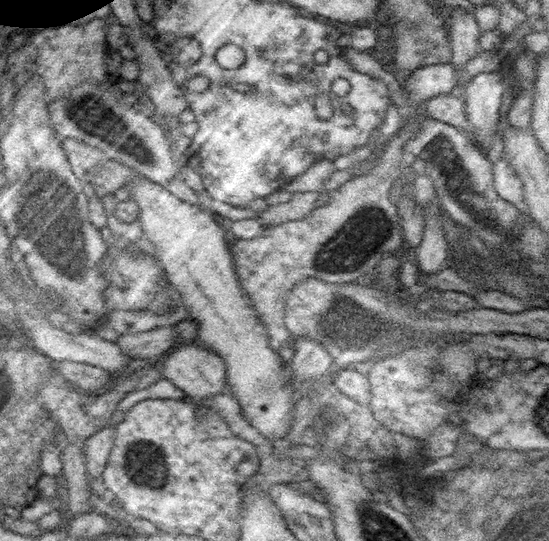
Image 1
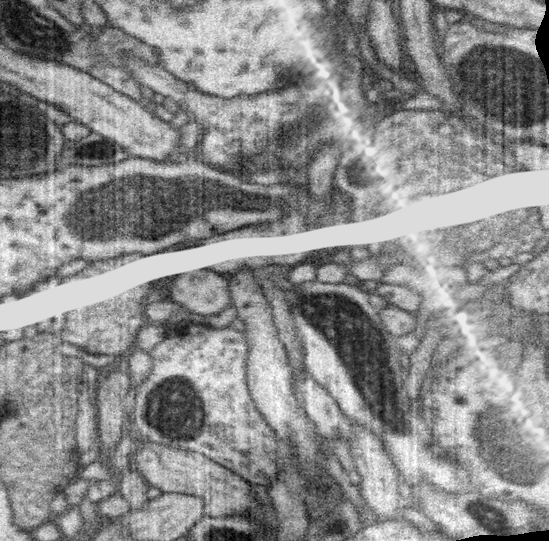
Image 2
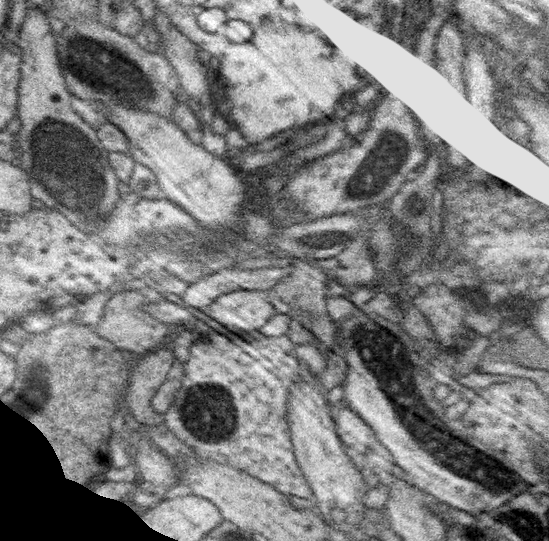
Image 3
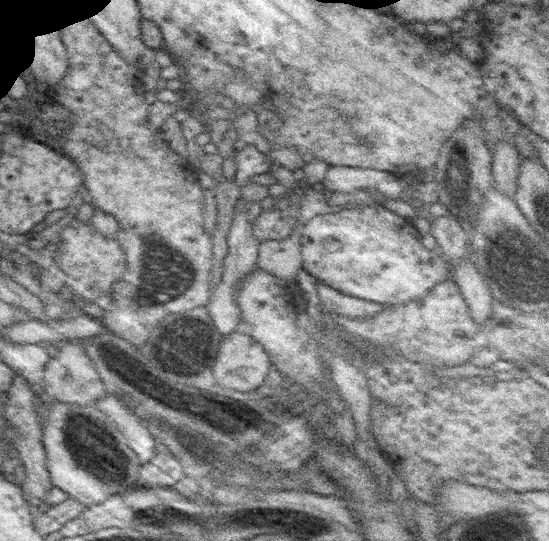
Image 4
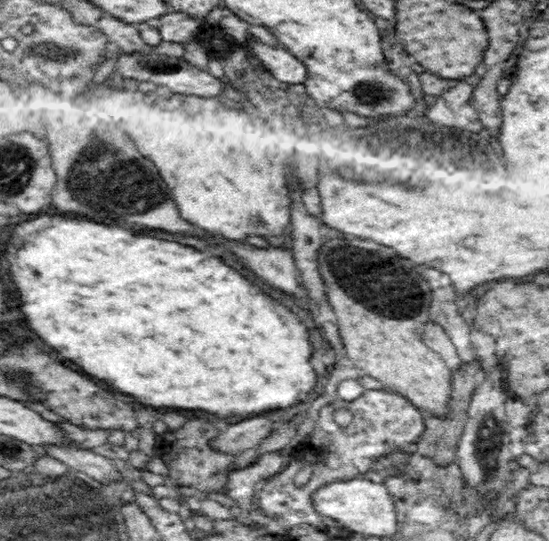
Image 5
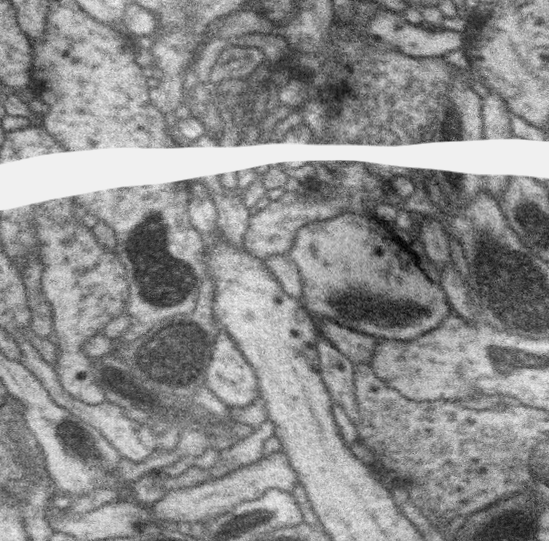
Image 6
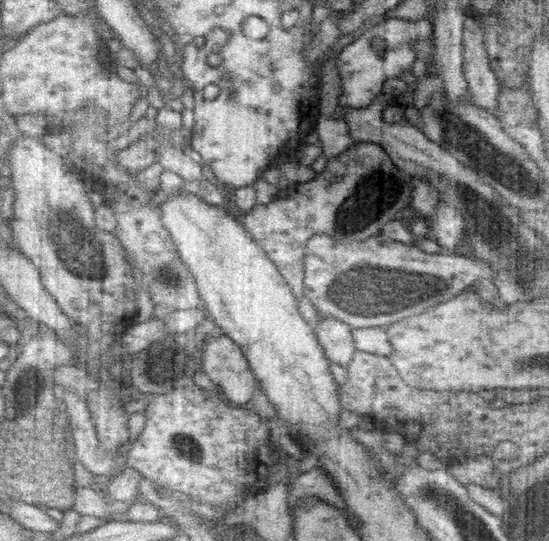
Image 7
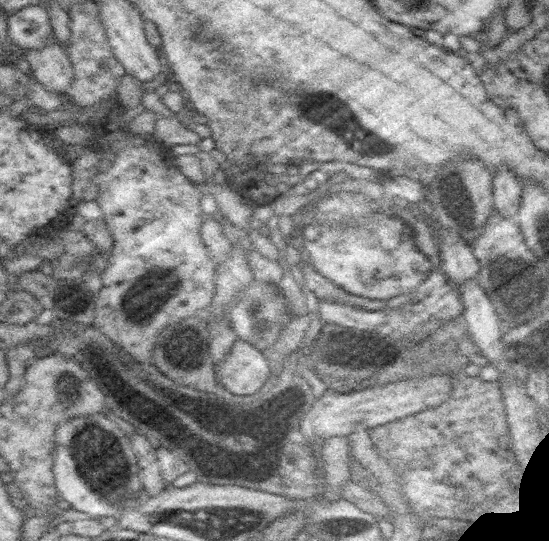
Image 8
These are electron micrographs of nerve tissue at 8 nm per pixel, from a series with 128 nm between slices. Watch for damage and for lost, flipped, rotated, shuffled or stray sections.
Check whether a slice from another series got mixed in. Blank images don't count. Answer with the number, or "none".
5

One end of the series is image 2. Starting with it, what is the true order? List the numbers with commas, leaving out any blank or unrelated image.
2, 3, 1, 7, 6, 4, 8

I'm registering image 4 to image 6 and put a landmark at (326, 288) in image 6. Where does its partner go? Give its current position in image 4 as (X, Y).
(333, 272)

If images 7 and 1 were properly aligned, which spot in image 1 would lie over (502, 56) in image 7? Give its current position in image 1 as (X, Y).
(507, 111)

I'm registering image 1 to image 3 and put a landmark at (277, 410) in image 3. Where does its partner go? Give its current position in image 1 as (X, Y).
(220, 471)

